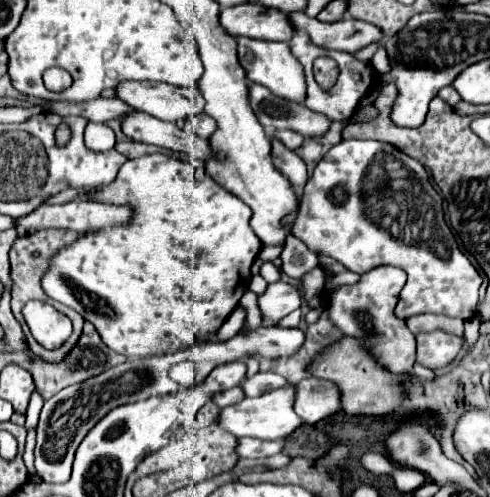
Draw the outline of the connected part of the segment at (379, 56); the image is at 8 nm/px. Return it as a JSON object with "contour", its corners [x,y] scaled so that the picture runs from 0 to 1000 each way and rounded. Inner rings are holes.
{"contour":[[[773,97],[773,105],[761,113],[757,129],[761,129],[761,137],[765,137],[773,149],[786,149],[786,145],[794,141],[794,129],[790,129],[790,113],[786,113],[786,101],[782,101],[782,97]]]}

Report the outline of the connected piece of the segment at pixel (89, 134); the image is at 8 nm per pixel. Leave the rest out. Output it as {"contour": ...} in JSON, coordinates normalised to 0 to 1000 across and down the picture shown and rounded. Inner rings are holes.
{"contour":[[[186,245],[173,258],[173,290],[178,290],[178,298],[198,302],[198,306],[227,302],[235,294],[235,266],[214,249]]]}

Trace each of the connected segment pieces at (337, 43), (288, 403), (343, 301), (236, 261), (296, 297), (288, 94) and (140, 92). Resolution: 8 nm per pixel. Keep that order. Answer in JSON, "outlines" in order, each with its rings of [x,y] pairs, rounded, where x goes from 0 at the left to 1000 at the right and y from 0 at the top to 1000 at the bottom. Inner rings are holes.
{"outlines":[[[[594,24],[590,44],[602,56],[602,64],[618,60],[643,93],[667,101],[729,105],[733,97],[778,76],[778,60],[769,52],[720,36],[667,48],[667,44],[651,44],[647,36],[631,36],[618,24]]],[[[565,781],[557,789],[545,789],[524,801],[496,801],[484,813],[471,813],[451,825],[447,837],[447,857],[476,877],[512,877],[512,881],[533,881],[533,885],[569,885],[590,877],[606,857],[614,857],[614,841],[598,829],[598,781]]],[[[769,535],[741,551],[729,571],[684,575],[667,592],[671,644],[704,676],[737,684],[741,700],[769,724],[769,732],[806,757],[843,753],[847,728],[847,676],[831,664],[827,648],[810,644],[802,632],[802,620],[810,612],[818,579],[827,575],[827,563],[831,563],[827,543],[810,535]]],[[[296,310],[259,322],[231,370],[178,386],[169,402],[259,414],[271,423],[271,435],[251,455],[198,459],[116,503],[100,523],[84,575],[100,600],[157,624],[182,644],[227,704],[263,720],[292,720],[418,688],[447,664],[459,640],[484,620],[488,600],[508,584],[512,531],[533,503],[533,483],[504,451],[512,427],[500,406],[427,358],[414,324],[382,326],[345,310]],[[394,503],[406,503],[414,519],[394,519]]],[[[557,567],[545,584],[524,600],[533,628],[533,656],[557,656],[565,644],[586,636],[590,628],[614,616],[614,588],[606,575],[582,567]]],[[[484,76],[484,105],[488,105],[488,125],[500,137],[508,165],[549,177],[569,197],[582,197],[594,205],[622,205],[622,193],[627,193],[622,149],[606,117],[590,105],[590,93],[582,85],[537,85],[537,80]]],[[[251,161],[239,169],[235,189],[267,217],[357,249],[386,233],[410,229],[418,213],[418,201],[402,177],[349,173],[329,165]]]]}

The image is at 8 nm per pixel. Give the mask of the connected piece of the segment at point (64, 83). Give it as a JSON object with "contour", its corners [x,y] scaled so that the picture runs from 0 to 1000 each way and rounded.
{"contour":[[[100,137],[100,141],[92,145],[92,169],[96,169],[96,177],[108,181],[108,185],[124,185],[124,181],[141,177],[145,165],[149,165],[145,153],[141,153],[133,141],[124,141],[124,137]]]}

